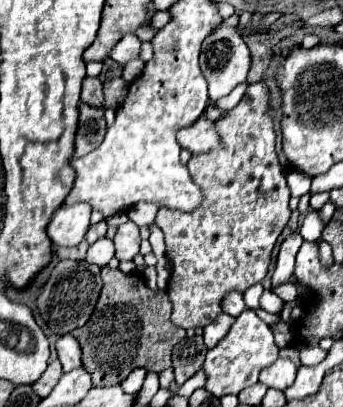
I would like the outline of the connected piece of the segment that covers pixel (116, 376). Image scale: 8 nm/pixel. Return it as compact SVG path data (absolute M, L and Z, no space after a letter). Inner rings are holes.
M102 267L104 287L90 321L74 331L82 349L82 365L92 375L96 387L120 385L134 369L164 371L170 367L172 347L186 337L182 327L170 321L170 301L166 293L154 293L146 287L142 275L124 275L120 269Z

